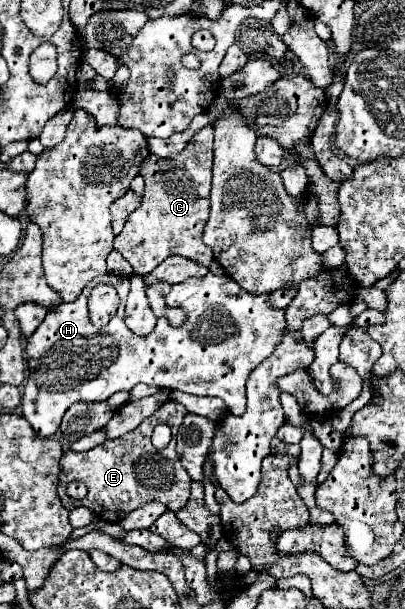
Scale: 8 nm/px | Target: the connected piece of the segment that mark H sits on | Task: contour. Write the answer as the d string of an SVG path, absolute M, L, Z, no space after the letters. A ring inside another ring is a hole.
M207 272L205 278L189 278L181 284L175 284L167 296L169 306L179 306L187 314L187 320L179 326L173 328L167 318L157 320L157 328L153 330L151 336L141 338L135 336L125 324L123 324L123 312L130 291L130 282L126 278L111 276L111 274L101 274L91 284L83 288L79 298L69 304L59 304L49 310L41 326L25 338L25 354L29 360L29 372L31 380L25 384L25 392L21 398L21 410L27 422L33 426L33 430L41 436L53 436L59 430L61 418L67 412L67 408L75 402L87 400L87 402L99 402L111 398L119 390L131 390L135 384L143 382L149 386L161 386L161 388L171 388L171 390L181 390L187 394L195 396L217 396L221 398L231 414L239 416L245 412L245 382L247 376L251 374L257 364L261 364L267 356L271 356L273 348L277 342L281 342L281 336L285 334L285 310L273 308L269 304L269 294L263 296L251 296L249 292L243 292L235 280L229 276L217 276L213 272ZM107 282L117 288L117 294L121 298L117 314L111 318L111 322L97 330L87 312L87 296L93 286Z

